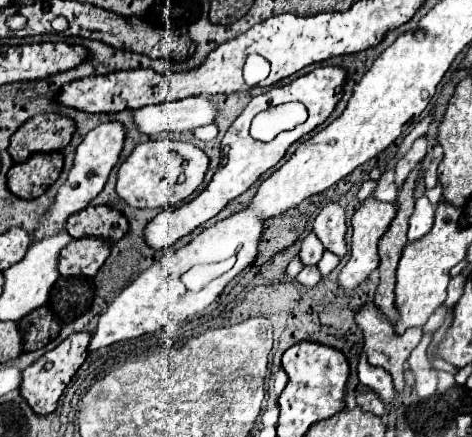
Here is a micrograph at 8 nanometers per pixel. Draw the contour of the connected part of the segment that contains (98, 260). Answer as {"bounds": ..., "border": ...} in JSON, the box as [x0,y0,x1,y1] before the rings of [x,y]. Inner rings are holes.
{"bounds":[59,237,111,277],"border":[[[97,237],[75,239],[59,253],[59,273],[63,277],[93,277],[109,257],[111,243]]]}

